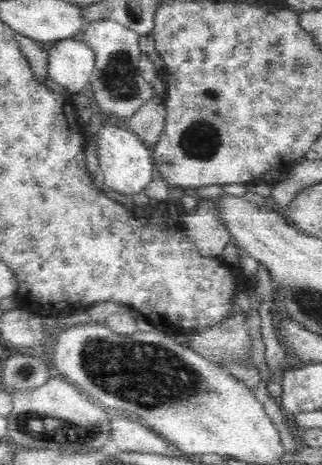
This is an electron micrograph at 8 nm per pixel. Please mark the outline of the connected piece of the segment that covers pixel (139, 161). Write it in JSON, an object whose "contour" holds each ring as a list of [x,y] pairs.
{"contour":[[[106,124],[100,128],[98,141],[98,160],[103,171],[102,183],[109,190],[125,198],[133,198],[135,195],[146,193],[147,187],[156,179],[156,168],[152,149],[147,147],[134,133]]]}

